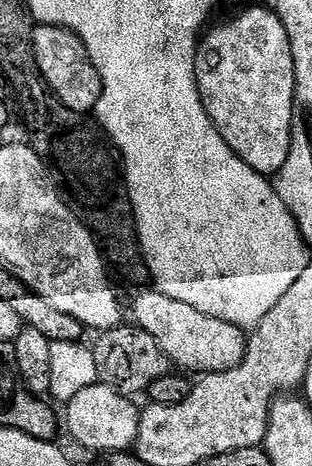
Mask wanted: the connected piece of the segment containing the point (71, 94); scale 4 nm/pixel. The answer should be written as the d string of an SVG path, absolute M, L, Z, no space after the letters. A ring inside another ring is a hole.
M34 25L33 55L41 77L63 105L82 116L96 111L101 95L101 77L91 56L87 56L87 48L78 34L64 30L61 26Z

